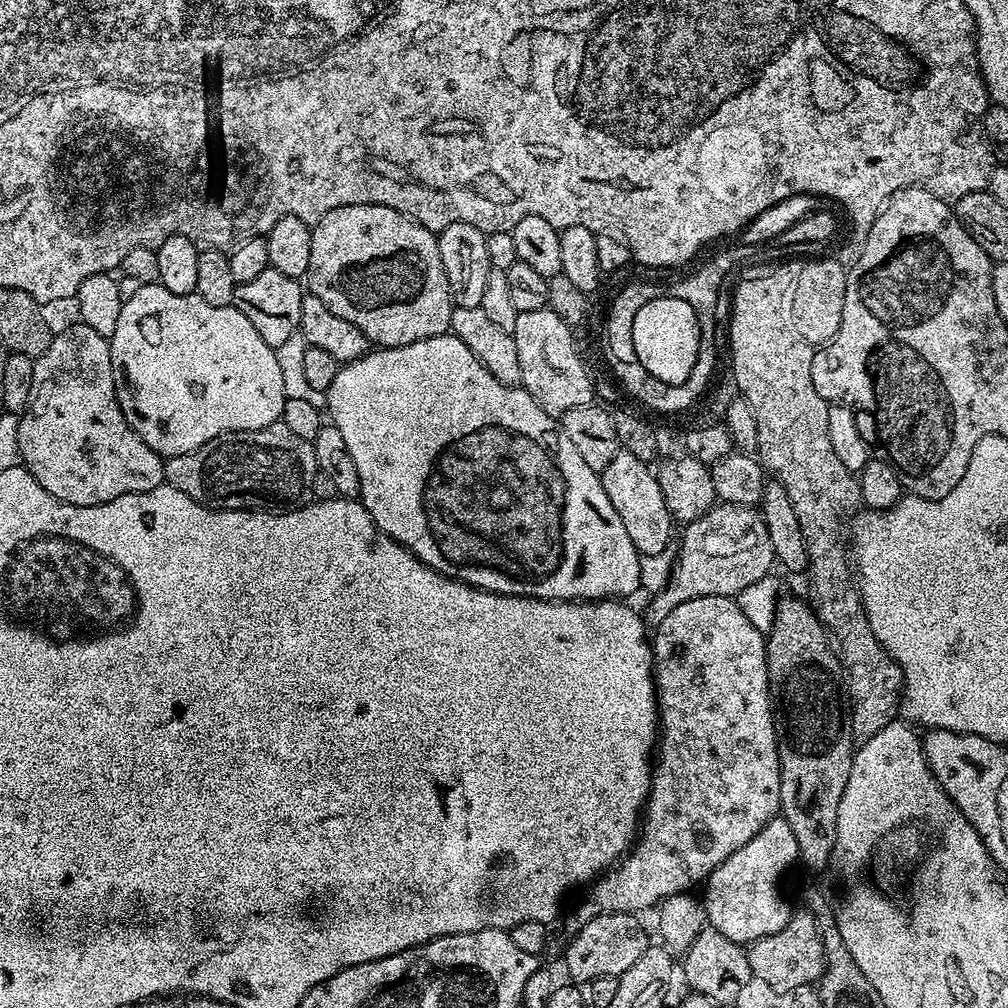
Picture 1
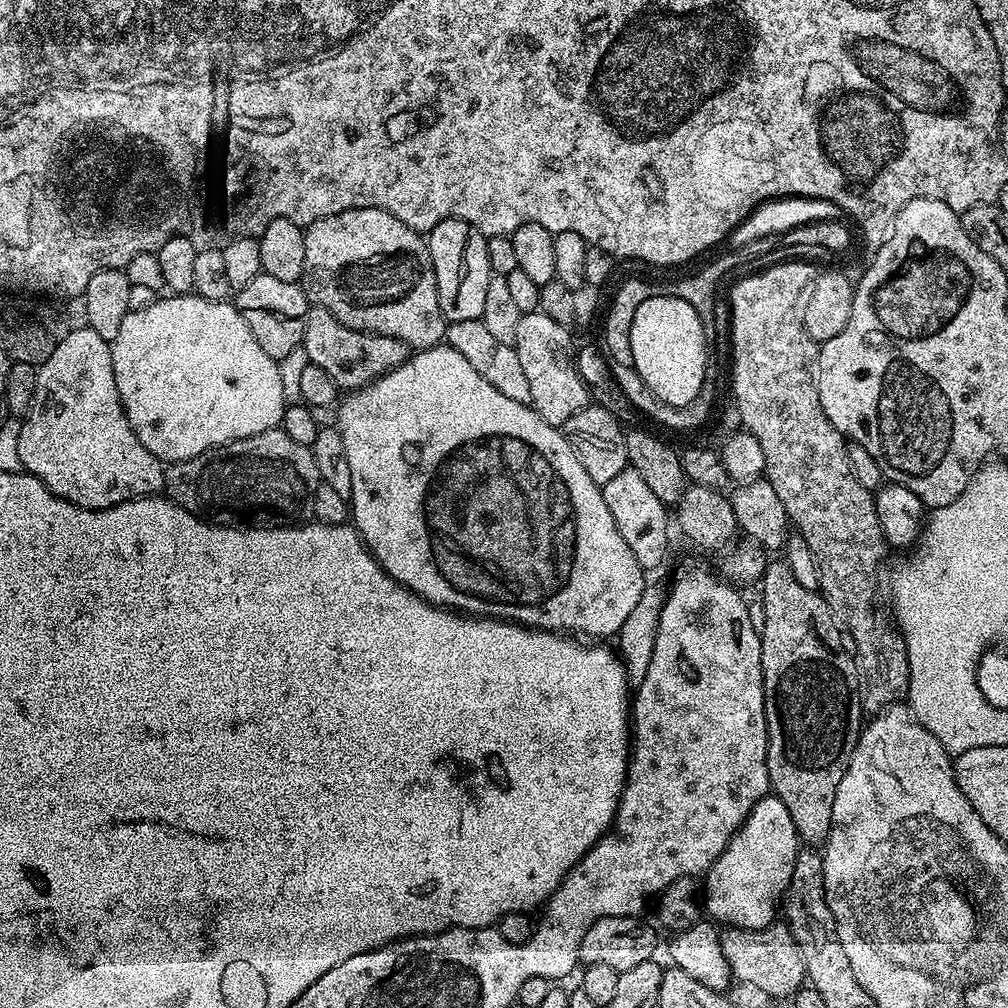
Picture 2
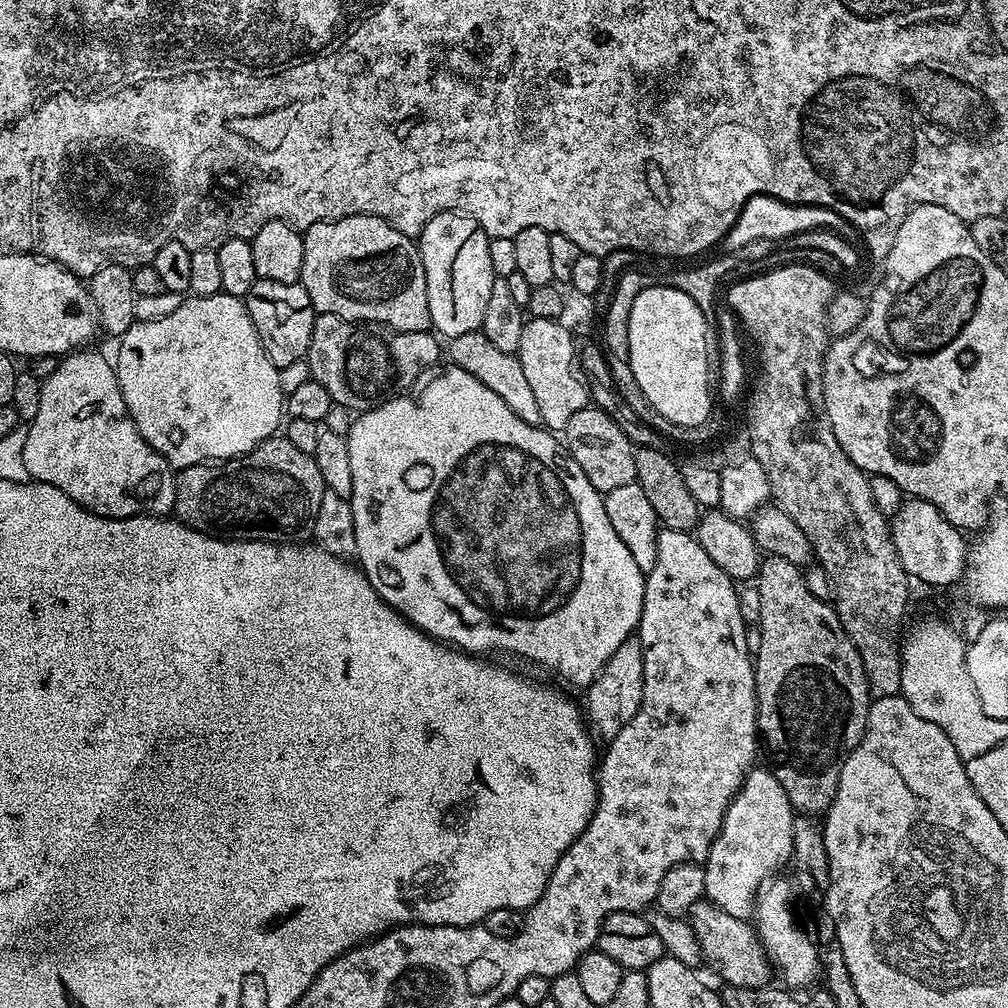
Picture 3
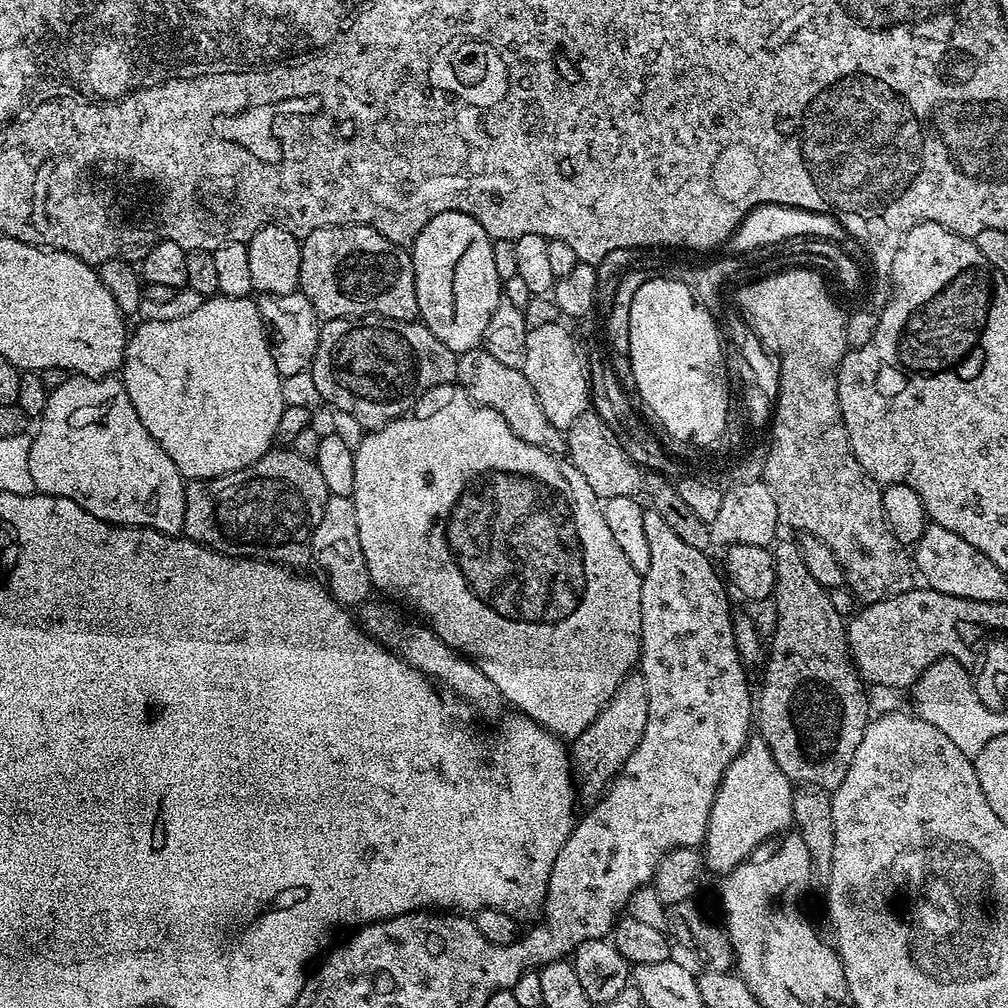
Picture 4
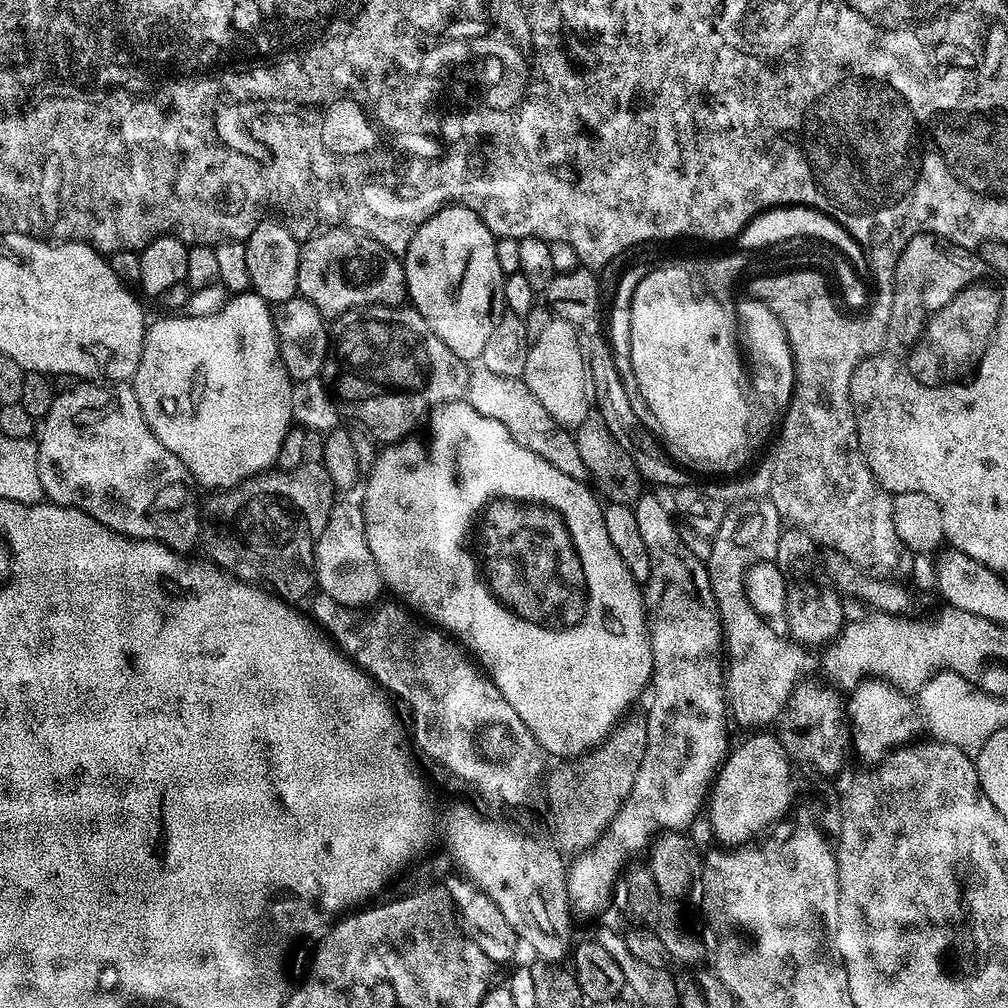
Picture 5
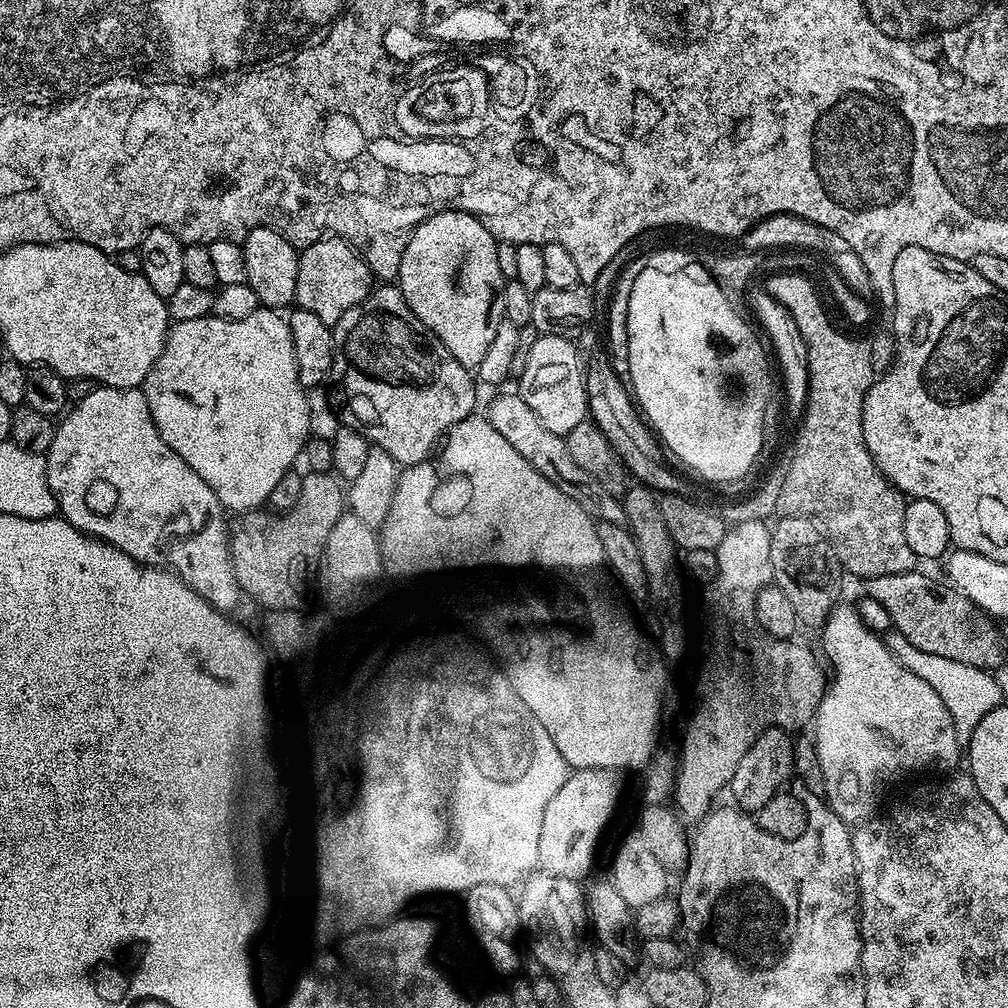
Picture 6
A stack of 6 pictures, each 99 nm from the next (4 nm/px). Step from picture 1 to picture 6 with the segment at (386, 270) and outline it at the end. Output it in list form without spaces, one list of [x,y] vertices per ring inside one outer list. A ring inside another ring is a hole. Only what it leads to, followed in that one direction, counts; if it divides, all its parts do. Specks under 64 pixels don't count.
[[[331,234],[325,235],[303,249],[299,257],[295,303],[310,310],[310,314],[318,314],[318,318],[330,326],[335,325],[343,312],[372,293],[374,277],[370,266],[347,240]]]

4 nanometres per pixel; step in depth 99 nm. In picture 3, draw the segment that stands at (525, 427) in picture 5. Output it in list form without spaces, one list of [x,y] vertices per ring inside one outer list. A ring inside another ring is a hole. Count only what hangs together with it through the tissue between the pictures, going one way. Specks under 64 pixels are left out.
[[[481,330],[451,337],[446,344],[446,356],[447,359],[448,356],[452,359],[451,363],[455,367],[466,370],[466,374],[478,378],[478,382],[482,382],[486,390],[494,390],[494,394],[498,394],[498,398],[502,398],[502,402],[506,402],[506,406],[510,406],[510,410],[514,410],[514,414],[522,418],[522,422],[540,424],[538,402],[526,382],[526,374],[522,370],[519,355],[498,350],[498,346],[494,346],[494,342],[490,342],[490,338],[486,338],[486,334]]]

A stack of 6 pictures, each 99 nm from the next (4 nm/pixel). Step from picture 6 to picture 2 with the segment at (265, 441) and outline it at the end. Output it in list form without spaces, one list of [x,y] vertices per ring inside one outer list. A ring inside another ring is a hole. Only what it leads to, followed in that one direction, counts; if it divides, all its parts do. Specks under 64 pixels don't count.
[[[168,294],[163,298],[158,298],[150,306],[146,306],[142,310],[128,311],[126,318],[122,318],[122,330],[118,330],[118,338],[111,341],[112,365],[114,366],[114,382],[118,386],[118,394],[120,401],[124,407],[126,418],[130,422],[130,426],[134,430],[134,434],[138,434],[138,442],[142,442],[142,446],[146,446],[146,450],[150,450],[150,454],[154,454],[161,462],[171,462],[173,460],[189,460],[198,454],[202,454],[211,448],[218,448],[221,444],[229,444],[232,440],[241,440],[247,436],[254,434],[262,434],[266,430],[277,427],[283,421],[284,409],[286,407],[286,397],[282,390],[282,378],[280,377],[280,366],[277,361],[270,358],[270,354],[266,354],[266,350],[262,350],[262,346],[258,346],[258,338],[254,338],[254,334],[250,330],[250,326],[246,326],[246,318],[242,318],[242,314],[236,308],[235,303],[225,302],[223,300],[207,300],[195,294]]]

